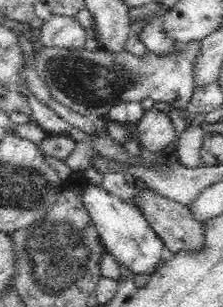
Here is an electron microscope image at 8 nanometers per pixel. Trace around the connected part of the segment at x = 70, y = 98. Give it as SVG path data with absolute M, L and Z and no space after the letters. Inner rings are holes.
M174 41L174 49L168 55L158 55L148 51L146 57L136 57L128 51L120 53L106 53L100 49L88 51L85 48L40 48L33 59L32 69L38 73L46 87L50 87L52 98L62 105L85 115L91 119L104 118L107 111L120 103L141 102L145 98L152 98L154 102L171 104L175 109L187 109L192 100L195 83L193 80L194 64L199 54L201 41Z

